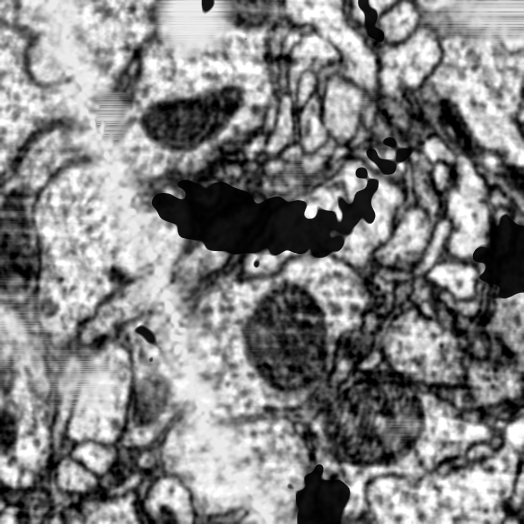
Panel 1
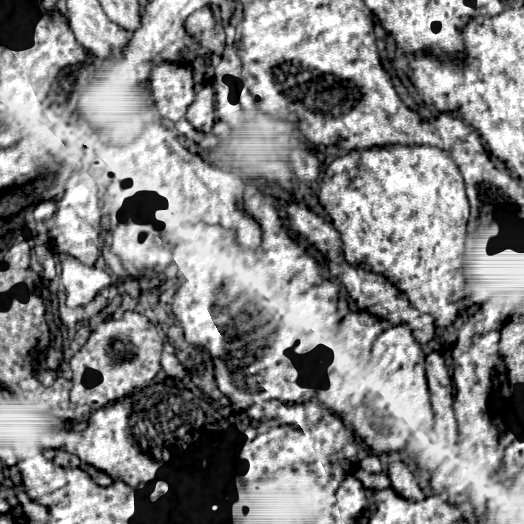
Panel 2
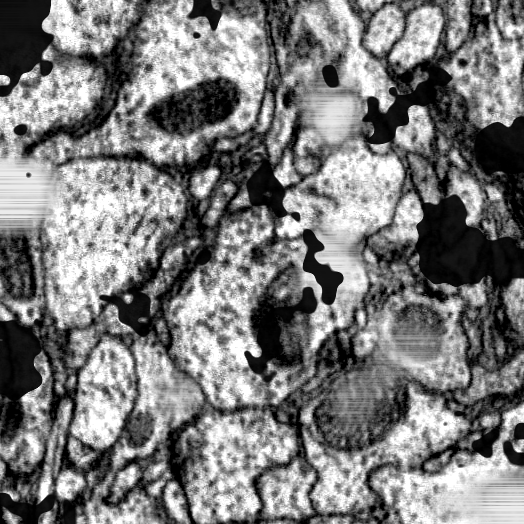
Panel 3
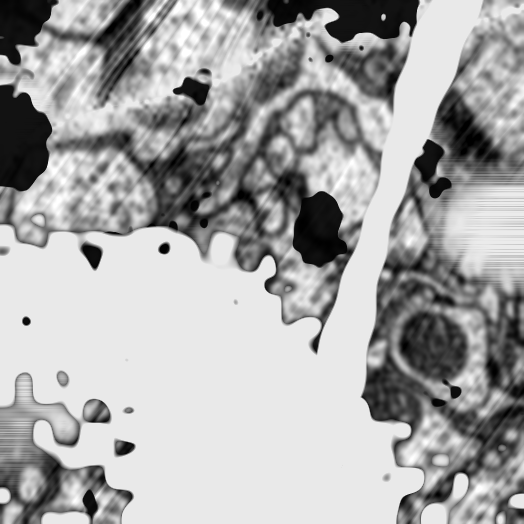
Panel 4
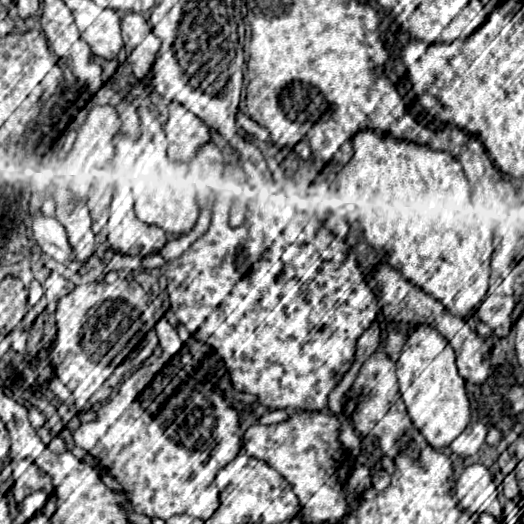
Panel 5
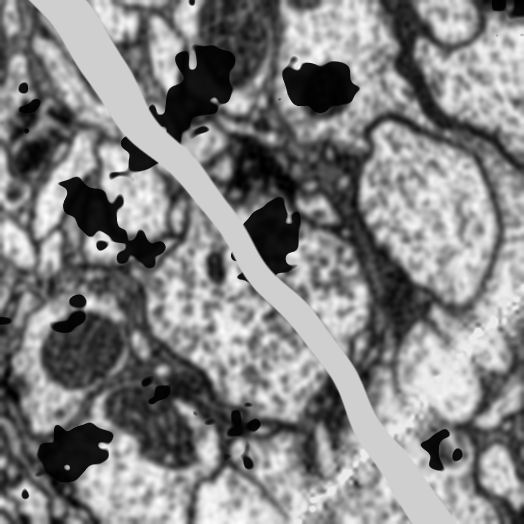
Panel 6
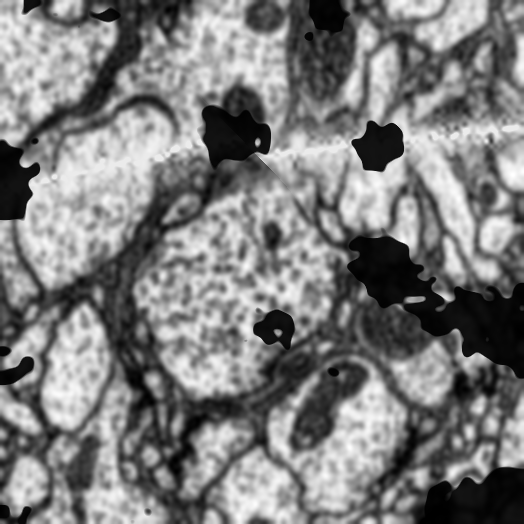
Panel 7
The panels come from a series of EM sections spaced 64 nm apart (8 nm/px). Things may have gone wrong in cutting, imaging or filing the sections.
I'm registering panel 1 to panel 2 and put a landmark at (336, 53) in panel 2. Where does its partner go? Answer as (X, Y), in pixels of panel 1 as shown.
(177, 82)

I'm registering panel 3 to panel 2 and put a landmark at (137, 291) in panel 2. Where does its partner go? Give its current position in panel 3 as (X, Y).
(402, 273)

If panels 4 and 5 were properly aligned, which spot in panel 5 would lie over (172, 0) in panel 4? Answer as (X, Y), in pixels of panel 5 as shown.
(344, 8)

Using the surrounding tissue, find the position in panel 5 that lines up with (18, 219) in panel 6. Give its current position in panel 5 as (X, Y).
(46, 202)

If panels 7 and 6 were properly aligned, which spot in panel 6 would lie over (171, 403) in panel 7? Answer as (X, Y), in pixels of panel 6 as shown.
(316, 426)

